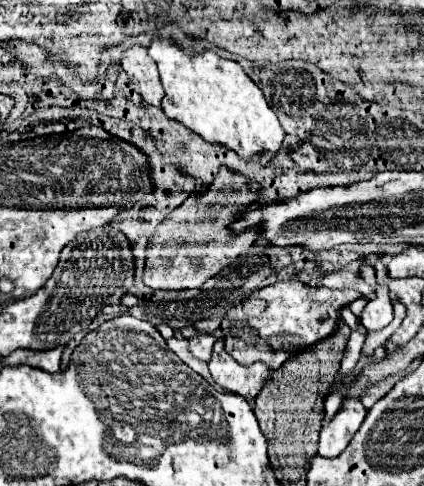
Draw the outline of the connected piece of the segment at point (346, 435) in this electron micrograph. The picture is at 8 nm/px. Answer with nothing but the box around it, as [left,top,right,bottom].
[318,401,366,457]

